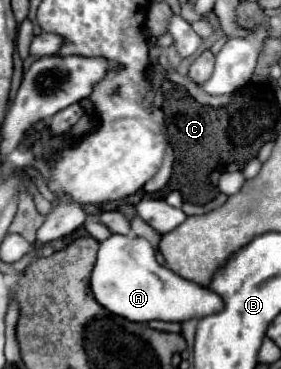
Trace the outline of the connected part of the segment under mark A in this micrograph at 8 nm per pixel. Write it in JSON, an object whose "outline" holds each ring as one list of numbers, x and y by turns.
{"outline":[[111,235,99,243,96,263,91,275,91,289,95,299,115,315,129,321,171,321,183,323,187,319,201,319,223,309,223,299,195,281,175,275,155,259,155,249,147,239]]}

